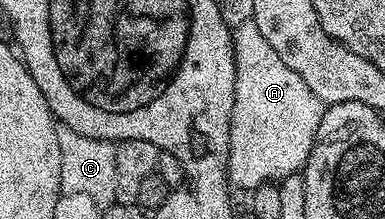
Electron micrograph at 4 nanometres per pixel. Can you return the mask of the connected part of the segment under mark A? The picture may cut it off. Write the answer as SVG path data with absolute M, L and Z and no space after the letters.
M256 22L235 27L232 50L236 54L236 83L230 116L228 181L233 187L241 186L251 192L260 185L276 184L303 171L326 106L306 88L298 72L282 64L282 56L270 48Z

